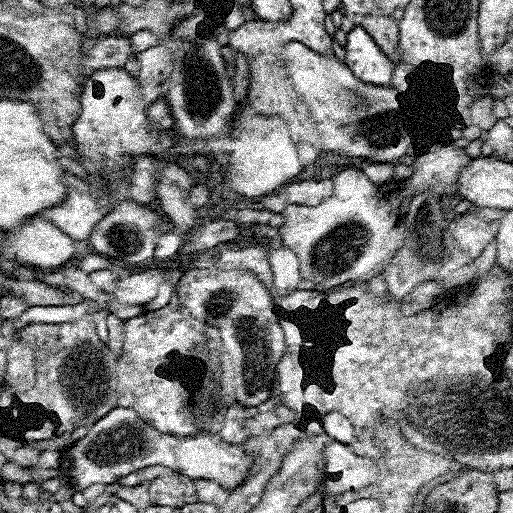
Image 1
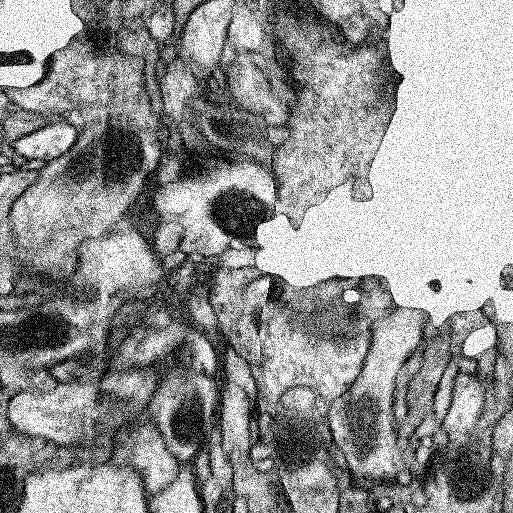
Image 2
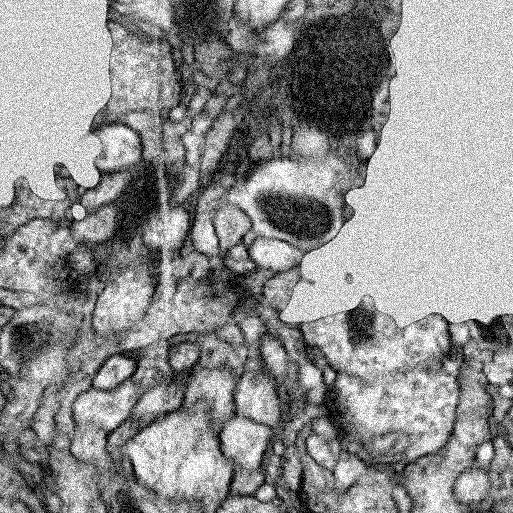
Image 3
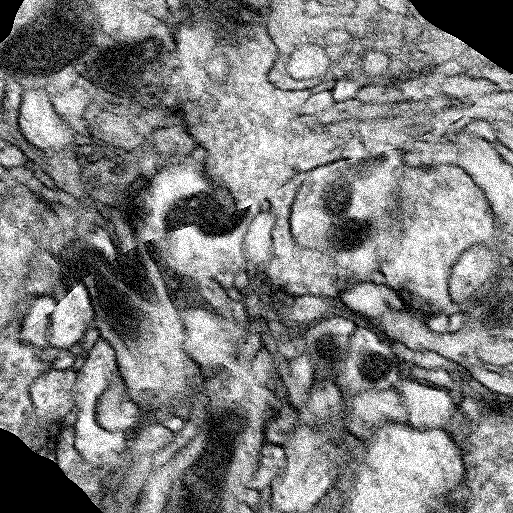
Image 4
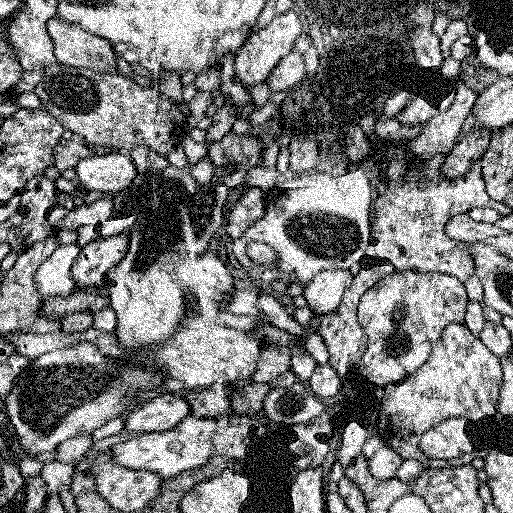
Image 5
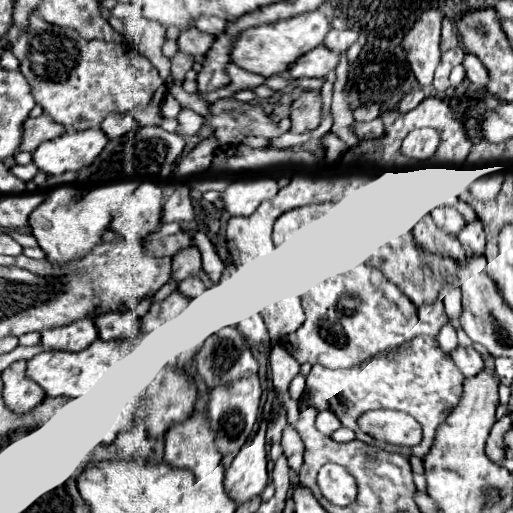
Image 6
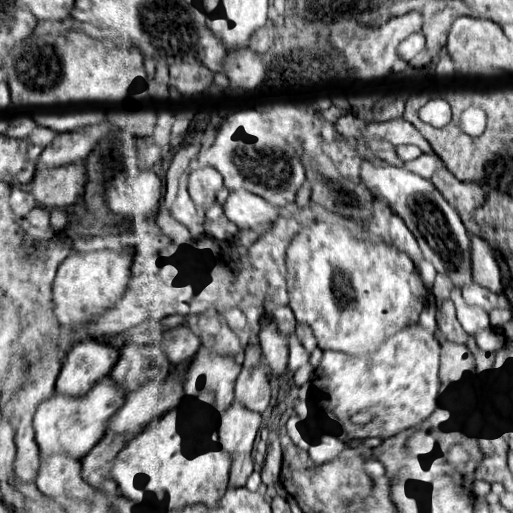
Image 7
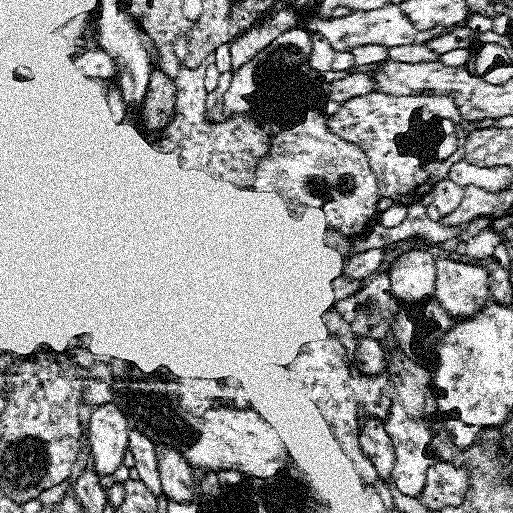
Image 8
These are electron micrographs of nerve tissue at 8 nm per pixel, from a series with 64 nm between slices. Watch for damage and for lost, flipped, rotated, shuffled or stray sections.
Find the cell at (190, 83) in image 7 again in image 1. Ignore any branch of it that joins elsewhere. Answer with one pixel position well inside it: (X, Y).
(506, 144)

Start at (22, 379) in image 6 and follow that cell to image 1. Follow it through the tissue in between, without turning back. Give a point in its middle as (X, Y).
(114, 52)

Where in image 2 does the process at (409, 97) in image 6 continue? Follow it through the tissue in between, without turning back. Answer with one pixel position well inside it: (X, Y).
(355, 32)

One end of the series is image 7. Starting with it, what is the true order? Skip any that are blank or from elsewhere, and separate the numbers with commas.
7, 3, 8, 5, 6, 4, 2, 1

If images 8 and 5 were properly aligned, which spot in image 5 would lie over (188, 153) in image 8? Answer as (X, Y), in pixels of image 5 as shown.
(410, 212)

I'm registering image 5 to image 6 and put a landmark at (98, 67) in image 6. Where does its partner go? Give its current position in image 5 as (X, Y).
(117, 100)

